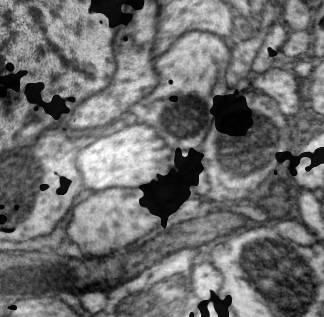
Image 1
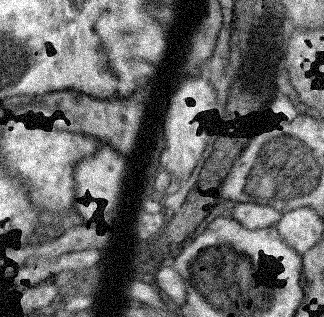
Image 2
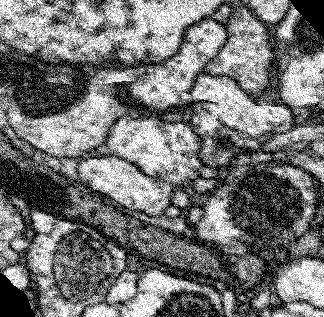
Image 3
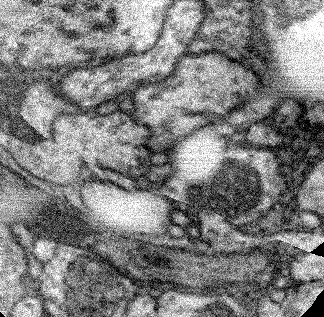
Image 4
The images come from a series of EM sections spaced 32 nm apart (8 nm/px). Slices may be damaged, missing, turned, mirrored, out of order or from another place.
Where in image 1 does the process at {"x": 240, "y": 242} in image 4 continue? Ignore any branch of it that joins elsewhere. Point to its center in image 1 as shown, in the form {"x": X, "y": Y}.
{"x": 243, "y": 142}

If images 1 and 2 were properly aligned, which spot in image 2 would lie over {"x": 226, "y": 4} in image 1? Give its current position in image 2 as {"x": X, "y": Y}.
{"x": 29, "y": 198}

